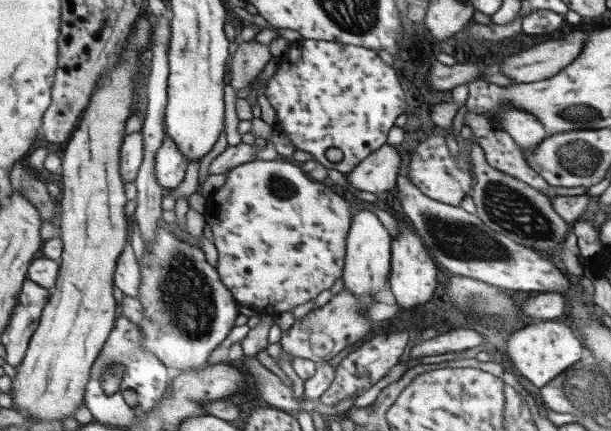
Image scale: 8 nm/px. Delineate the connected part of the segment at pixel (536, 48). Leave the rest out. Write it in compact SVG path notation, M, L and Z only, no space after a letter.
M569 33L563 39L534 44L527 50L512 54L499 62L499 70L514 84L532 83L552 77L558 69L568 65L582 47L584 33Z

